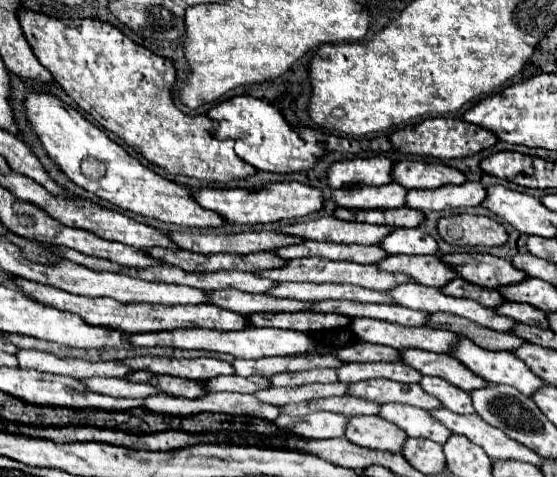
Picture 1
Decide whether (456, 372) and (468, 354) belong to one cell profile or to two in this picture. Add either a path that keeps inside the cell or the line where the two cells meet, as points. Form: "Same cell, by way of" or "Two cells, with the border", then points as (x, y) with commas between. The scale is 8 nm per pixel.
Two cells, with the border (452, 354), (452, 357), (459, 359), (468, 369), (471, 369), (482, 379), (489, 381), (489, 383)

